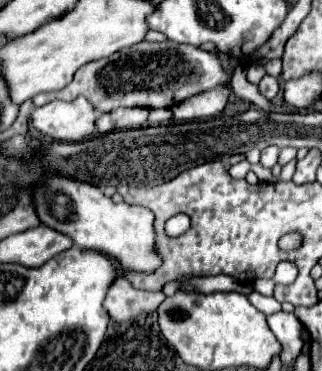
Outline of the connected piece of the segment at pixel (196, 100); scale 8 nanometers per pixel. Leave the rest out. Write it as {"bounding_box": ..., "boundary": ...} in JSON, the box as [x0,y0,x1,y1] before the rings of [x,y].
{"bounding_box":[172,88,230,122],"boundary":[[[214,88],[210,92],[204,92],[200,96],[190,97],[180,104],[176,104],[176,108],[172,110],[172,118],[176,122],[187,122],[190,120],[208,120],[218,116],[228,100],[230,88]]]}

